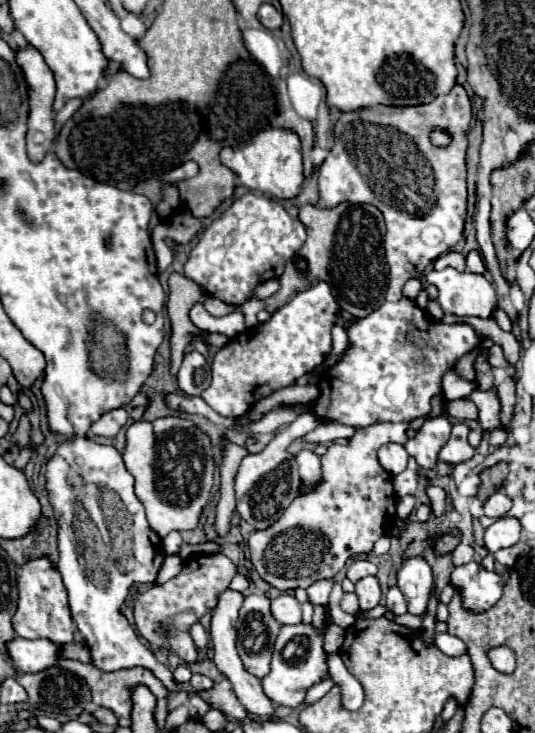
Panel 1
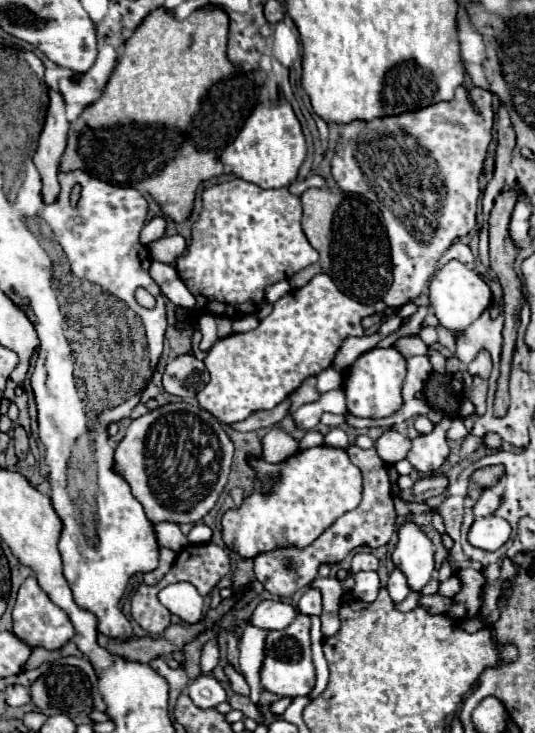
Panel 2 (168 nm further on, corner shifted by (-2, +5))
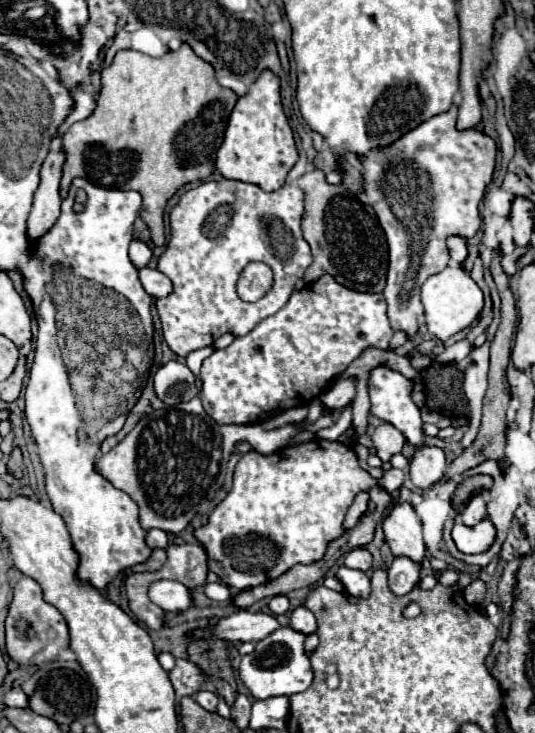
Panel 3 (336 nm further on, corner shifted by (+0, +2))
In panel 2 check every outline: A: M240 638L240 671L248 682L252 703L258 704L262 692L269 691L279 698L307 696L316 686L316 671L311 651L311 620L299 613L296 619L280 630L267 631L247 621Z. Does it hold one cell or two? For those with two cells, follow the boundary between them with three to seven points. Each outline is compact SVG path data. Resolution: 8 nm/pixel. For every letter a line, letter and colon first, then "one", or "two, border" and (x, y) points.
A: two, border (269, 632), (265, 639), (263, 663), (259, 673), (261, 684), (265, 688)

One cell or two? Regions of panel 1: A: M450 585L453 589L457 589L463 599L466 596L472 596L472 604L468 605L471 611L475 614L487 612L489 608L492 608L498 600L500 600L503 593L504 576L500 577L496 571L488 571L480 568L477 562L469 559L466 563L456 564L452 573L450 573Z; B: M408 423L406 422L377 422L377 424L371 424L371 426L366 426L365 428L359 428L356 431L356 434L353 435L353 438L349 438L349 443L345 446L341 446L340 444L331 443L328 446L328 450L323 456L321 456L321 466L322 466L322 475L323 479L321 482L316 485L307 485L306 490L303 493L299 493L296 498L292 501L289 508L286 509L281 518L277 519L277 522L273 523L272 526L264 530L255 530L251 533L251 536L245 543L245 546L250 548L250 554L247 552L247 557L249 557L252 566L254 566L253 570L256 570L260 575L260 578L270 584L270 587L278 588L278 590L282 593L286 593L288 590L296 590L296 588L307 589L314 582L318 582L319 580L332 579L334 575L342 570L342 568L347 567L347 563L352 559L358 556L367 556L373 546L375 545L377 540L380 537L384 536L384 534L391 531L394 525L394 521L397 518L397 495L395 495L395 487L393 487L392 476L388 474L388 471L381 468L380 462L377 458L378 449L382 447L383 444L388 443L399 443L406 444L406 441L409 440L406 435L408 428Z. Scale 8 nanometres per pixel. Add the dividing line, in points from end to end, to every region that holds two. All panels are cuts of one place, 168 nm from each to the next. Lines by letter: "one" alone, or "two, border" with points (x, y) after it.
A: one
B: one

